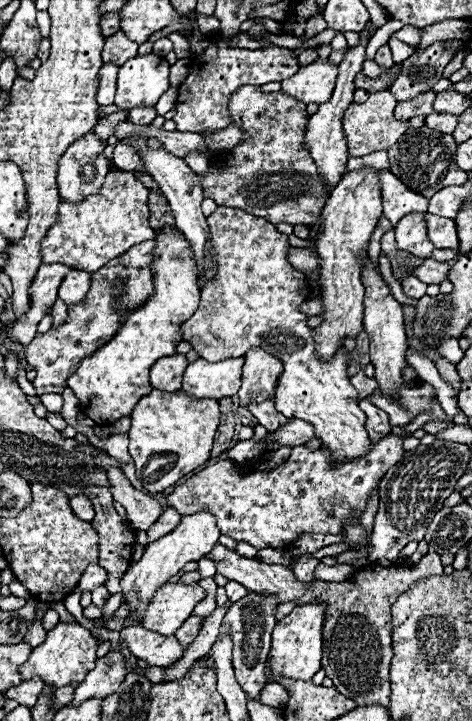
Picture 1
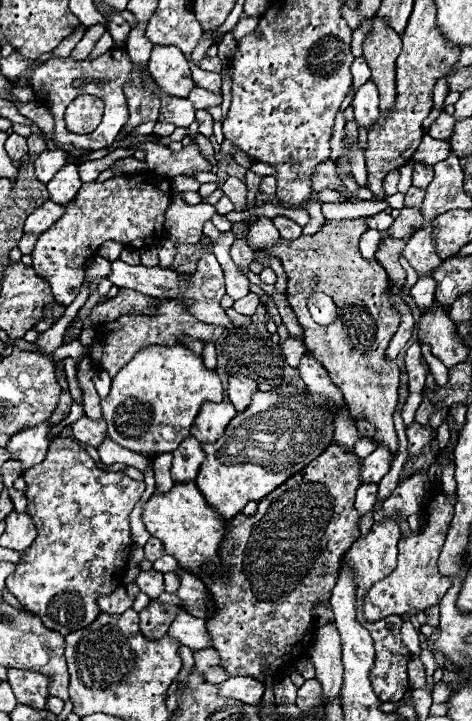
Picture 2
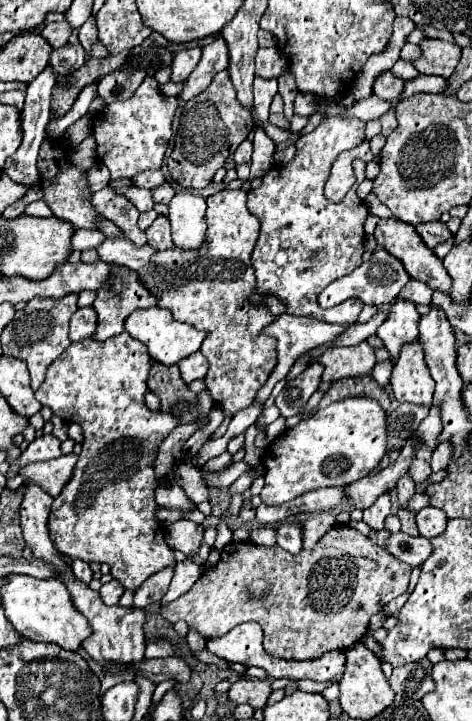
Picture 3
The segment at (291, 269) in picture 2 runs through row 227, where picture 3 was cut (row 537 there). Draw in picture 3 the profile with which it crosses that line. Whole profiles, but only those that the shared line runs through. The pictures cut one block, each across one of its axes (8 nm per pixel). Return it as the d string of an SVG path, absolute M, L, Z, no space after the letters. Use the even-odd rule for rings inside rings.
M338 524L320 538L314 550L302 550L300 554L290 554L280 546L264 548L248 542L230 542L222 550L216 568L206 570L184 596L162 606L160 612L170 624L184 620L206 640L220 638L234 626L254 620L264 630L264 650L270 656L286 660L316 660L328 652L348 650L352 644L360 642L368 632L370 618L382 612L390 600L408 590L410 574L412 568L408 564L396 560L390 552L376 546L354 528Z

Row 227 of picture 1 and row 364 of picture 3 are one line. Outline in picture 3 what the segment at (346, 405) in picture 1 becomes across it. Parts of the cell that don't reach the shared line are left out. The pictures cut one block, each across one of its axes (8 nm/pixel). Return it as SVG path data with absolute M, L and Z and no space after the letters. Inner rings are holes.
M238 188L234 192L218 192L206 200L208 230L198 256L196 252L170 248L152 256L156 268L142 268L138 272L144 286L158 296L160 308L170 310L180 322L188 322L198 330L208 332L208 338L200 348L210 362L204 382L214 402L232 414L252 404L258 388L268 380L276 366L276 340L262 334L262 328L272 320L272 314L268 308L252 306L248 302L250 294L256 292L250 254L258 238L260 222L248 212L246 196L248 192Z

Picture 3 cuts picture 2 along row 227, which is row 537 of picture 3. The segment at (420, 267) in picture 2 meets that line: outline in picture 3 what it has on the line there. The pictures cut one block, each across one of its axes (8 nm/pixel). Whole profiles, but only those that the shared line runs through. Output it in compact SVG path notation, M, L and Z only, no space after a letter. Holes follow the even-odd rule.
M422 508L418 514L416 514L416 524L418 524L418 532L420 536L424 538L434 538L438 534L444 532L446 528L446 522L448 518L444 516L444 510L440 508Z

